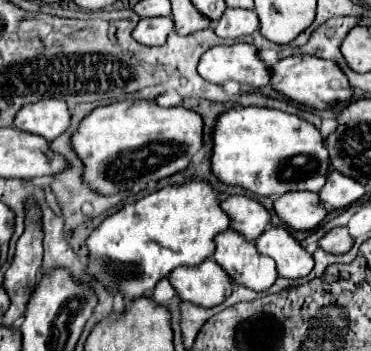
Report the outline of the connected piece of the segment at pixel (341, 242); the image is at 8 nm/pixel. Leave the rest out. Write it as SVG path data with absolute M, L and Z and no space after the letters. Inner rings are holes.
M334 227L322 239L318 239L318 247L332 255L344 255L352 247L352 237L346 227Z

